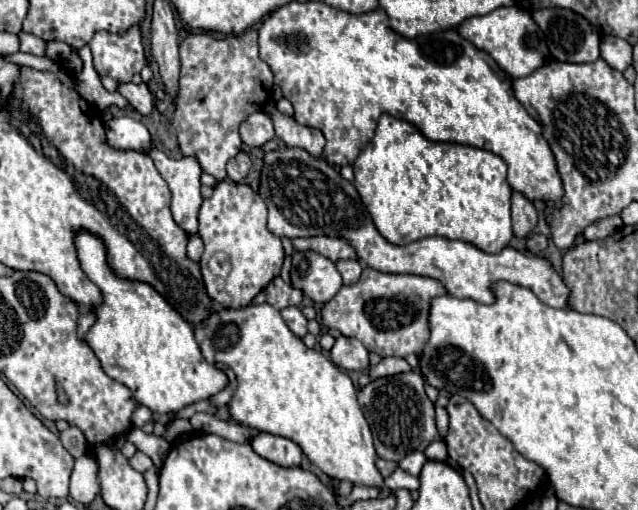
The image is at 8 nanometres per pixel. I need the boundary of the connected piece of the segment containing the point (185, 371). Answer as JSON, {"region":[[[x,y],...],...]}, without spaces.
{"region":[[[78,230],[74,234],[74,246],[76,246],[76,254],[78,254],[82,270],[102,292],[102,304],[98,304],[94,308],[96,322],[86,332],[84,340],[94,350],[94,354],[102,362],[104,372],[110,378],[128,386],[140,404],[144,404],[152,412],[160,412],[160,414],[178,412],[184,406],[192,404],[194,400],[206,400],[228,384],[226,374],[222,370],[218,370],[216,366],[208,364],[204,360],[204,356],[200,354],[200,348],[194,340],[192,326],[168,304],[168,300],[154,286],[150,286],[146,282],[126,280],[126,278],[116,276],[116,272],[112,270],[112,266],[106,260],[106,244],[100,236],[86,232],[86,230]]]}

